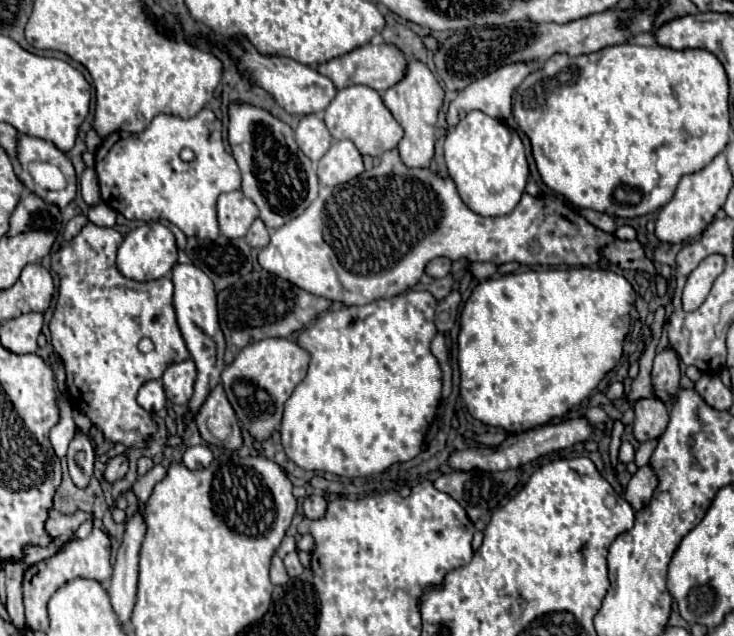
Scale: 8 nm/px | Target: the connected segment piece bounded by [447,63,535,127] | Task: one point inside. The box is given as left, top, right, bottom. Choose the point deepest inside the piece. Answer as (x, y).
(492, 94)

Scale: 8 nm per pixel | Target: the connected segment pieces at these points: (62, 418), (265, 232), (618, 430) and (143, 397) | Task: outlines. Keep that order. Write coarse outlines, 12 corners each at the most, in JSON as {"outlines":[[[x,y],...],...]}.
{"outlines":[[[57,395],[59,423],[51,429],[51,445],[65,457],[75,433],[69,401]],[[261,219],[249,227],[245,241],[251,247],[269,243],[269,229]],[[616,420],[610,432],[609,460],[614,473],[624,425]],[[147,381],[137,395],[139,405],[157,413],[167,395],[161,381]]]}

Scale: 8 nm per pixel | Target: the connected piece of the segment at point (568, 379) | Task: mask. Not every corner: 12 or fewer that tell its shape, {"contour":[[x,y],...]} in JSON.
{"contour":[[605,269],[479,283],[469,413],[563,417],[621,359],[635,291]]}

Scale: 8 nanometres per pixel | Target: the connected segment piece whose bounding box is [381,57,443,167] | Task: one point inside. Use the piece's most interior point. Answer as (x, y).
(415, 101)

